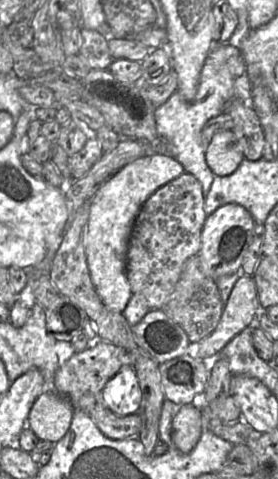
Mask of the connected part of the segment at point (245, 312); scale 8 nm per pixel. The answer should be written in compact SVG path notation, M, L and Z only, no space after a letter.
M241 267L241 277L237 280L235 283L235 286L230 294L230 297L225 304L224 311L222 314L222 317L220 319L220 322L217 326L217 328L214 330L212 334L210 334L208 337L203 339L199 342L199 351L198 351L198 358L205 359L208 357L211 357L213 355L219 355L222 349L242 330L244 330L246 327L250 325L254 325L255 320L259 312L261 311L259 306L259 300L258 300L258 293L257 293L257 286L254 279L254 276L247 275L245 273L242 273L242 267Z

